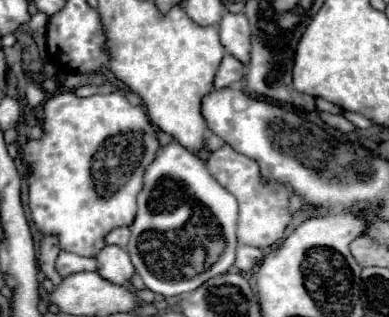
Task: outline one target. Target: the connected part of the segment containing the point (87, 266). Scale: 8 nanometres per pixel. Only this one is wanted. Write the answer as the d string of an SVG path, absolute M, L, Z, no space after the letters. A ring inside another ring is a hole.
M60 251L58 259L56 259L56 271L60 273L60 277L68 277L78 271L96 271L96 259L80 257L80 255L68 253L68 251Z

